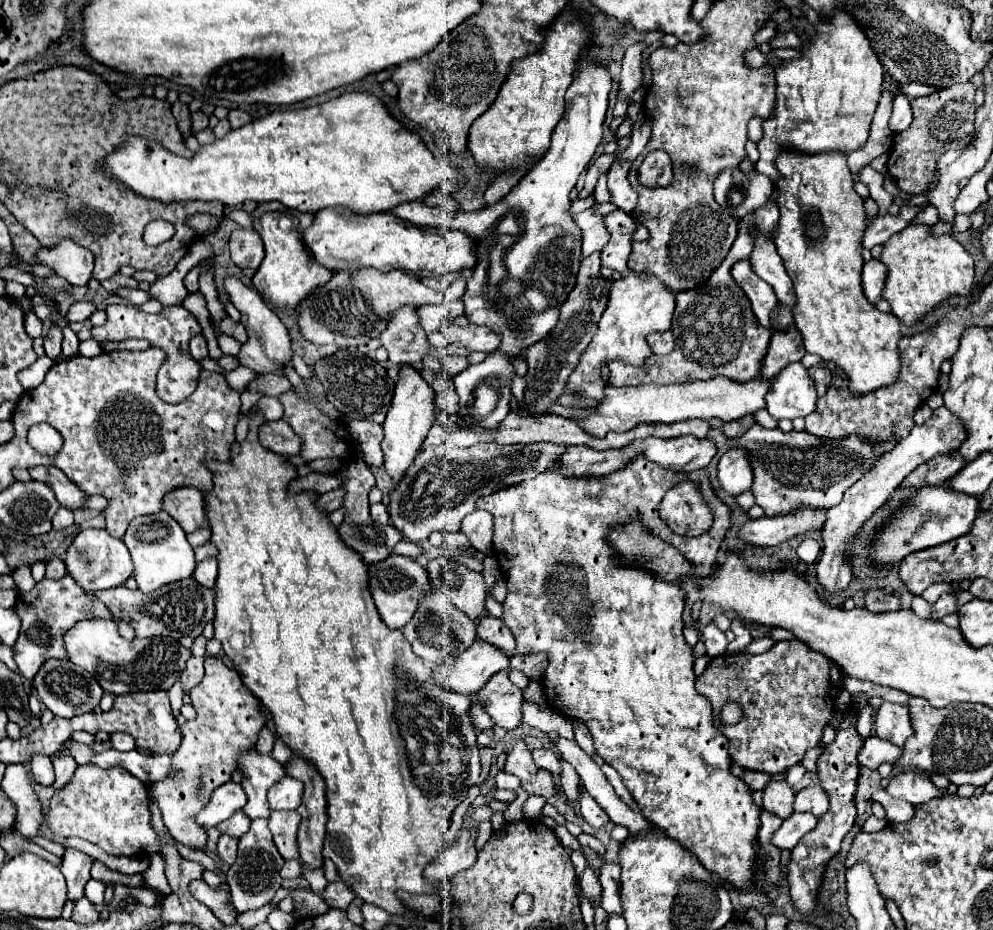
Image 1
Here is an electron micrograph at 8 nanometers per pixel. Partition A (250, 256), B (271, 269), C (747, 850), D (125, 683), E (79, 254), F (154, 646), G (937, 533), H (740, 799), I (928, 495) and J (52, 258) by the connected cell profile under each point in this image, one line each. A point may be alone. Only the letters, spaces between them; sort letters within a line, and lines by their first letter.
A
B
C H
D F
E J
G I

